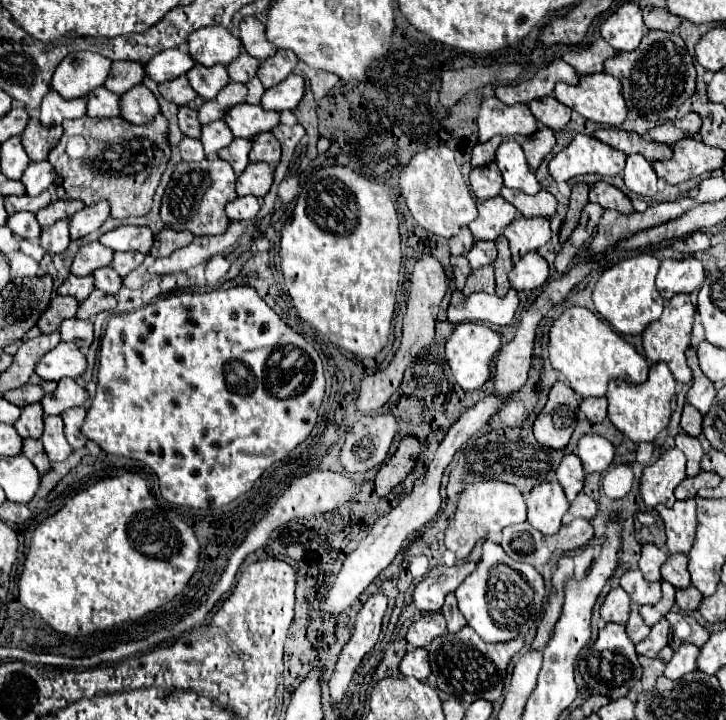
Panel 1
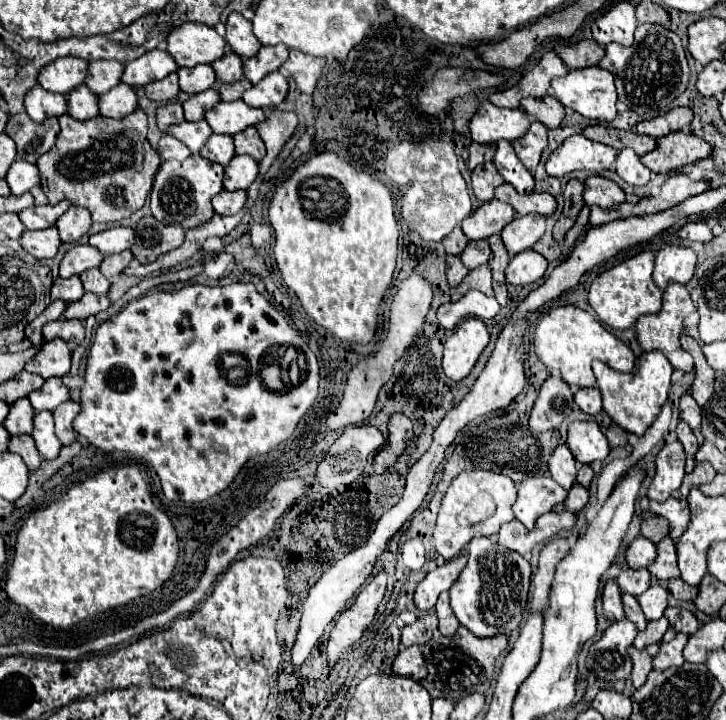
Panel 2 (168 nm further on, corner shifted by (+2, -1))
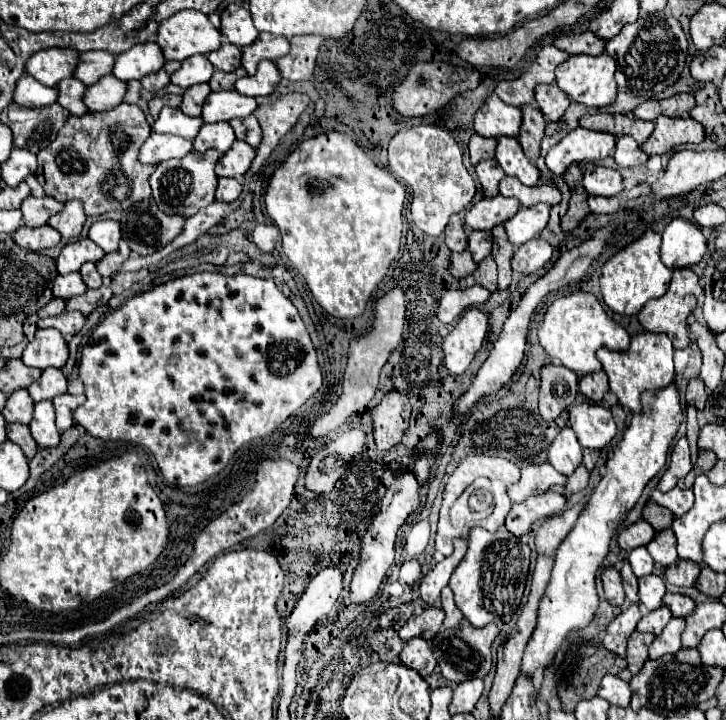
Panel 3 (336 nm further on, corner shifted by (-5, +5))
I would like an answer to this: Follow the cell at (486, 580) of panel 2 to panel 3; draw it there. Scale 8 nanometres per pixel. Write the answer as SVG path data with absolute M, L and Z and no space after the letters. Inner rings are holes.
M472 528L468 536L468 552L454 568L450 576L450 588L454 602L472 626L486 626L490 622L504 624L510 622L520 610L524 582L528 576L530 548L520 538L514 538L506 530L488 532L482 528Z

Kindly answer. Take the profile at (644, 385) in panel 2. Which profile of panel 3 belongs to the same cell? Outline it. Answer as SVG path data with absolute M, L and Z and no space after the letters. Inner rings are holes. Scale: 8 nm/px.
M640 332L632 336L630 348L624 352L614 352L608 348L598 350L598 360L602 362L604 372L610 378L610 390L618 396L620 404L626 406L630 412L642 410L640 394L644 390L660 390L662 386L670 384L674 380L674 362L672 362L672 342L666 334L654 334L654 332Z

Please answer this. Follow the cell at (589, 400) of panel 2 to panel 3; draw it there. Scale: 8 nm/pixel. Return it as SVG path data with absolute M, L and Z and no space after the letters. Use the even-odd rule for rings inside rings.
M604 370L580 376L578 386L580 386L580 392L582 392L588 400L594 400L594 402L600 402L602 396L610 390L610 388L608 388L608 378L606 378L606 372L604 372Z

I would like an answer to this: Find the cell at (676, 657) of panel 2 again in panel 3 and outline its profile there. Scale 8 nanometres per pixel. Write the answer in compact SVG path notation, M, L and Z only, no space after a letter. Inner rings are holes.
M672 618L666 624L666 628L660 632L660 636L656 636L654 642L648 646L650 658L660 658L662 654L674 654L674 652L678 652L682 648L680 646L682 626L686 626L684 618Z

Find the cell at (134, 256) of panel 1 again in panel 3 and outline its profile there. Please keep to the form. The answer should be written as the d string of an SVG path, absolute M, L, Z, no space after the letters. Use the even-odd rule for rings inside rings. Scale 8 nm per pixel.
M120 240L118 250L106 254L102 260L96 262L96 270L98 270L98 274L100 274L102 278L110 278L114 272L118 272L118 268L122 266L122 262L124 262L128 256L130 256L130 248L128 248L128 244L126 244L124 240Z

